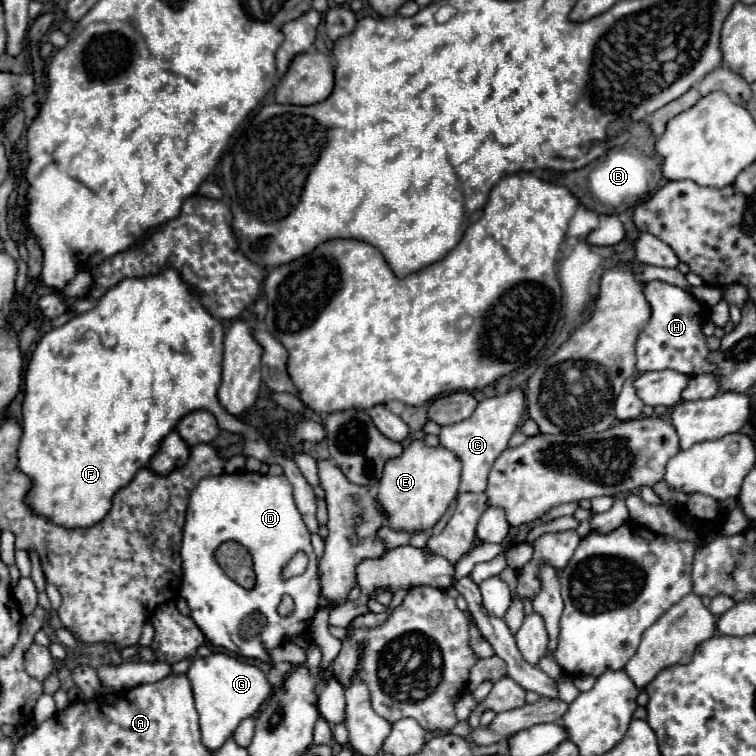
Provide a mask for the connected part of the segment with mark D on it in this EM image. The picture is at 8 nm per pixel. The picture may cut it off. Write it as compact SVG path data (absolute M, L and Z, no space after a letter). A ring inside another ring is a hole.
M222 472L218 476L202 478L190 494L180 556L180 596L186 600L190 616L198 628L202 628L204 636L214 646L226 648L228 652L270 662L266 650L280 646L288 632L306 632L318 610L318 558L310 544L310 532L294 504L292 486L284 474L270 476L254 472ZM228 540L246 546L252 554L256 570L254 590L244 590L218 566L214 556L216 546ZM296 552L306 552L308 568L302 576L292 576L286 580L282 578L282 570L288 564L290 554ZM284 594L292 596L296 604L294 614L288 618L282 618L276 612L276 606Z

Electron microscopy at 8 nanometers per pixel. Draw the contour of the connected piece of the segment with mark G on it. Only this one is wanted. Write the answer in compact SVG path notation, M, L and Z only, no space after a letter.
M214 652L206 658L196 658L188 670L188 678L192 682L196 710L200 714L202 742L210 750L218 750L226 738L232 736L240 720L254 716L264 700L272 694L272 684L258 666L226 652Z

